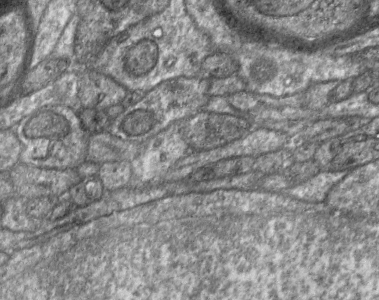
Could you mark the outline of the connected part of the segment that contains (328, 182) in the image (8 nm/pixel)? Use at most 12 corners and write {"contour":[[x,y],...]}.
{"contour":[[321,170],[282,193],[323,202],[350,170]]}

